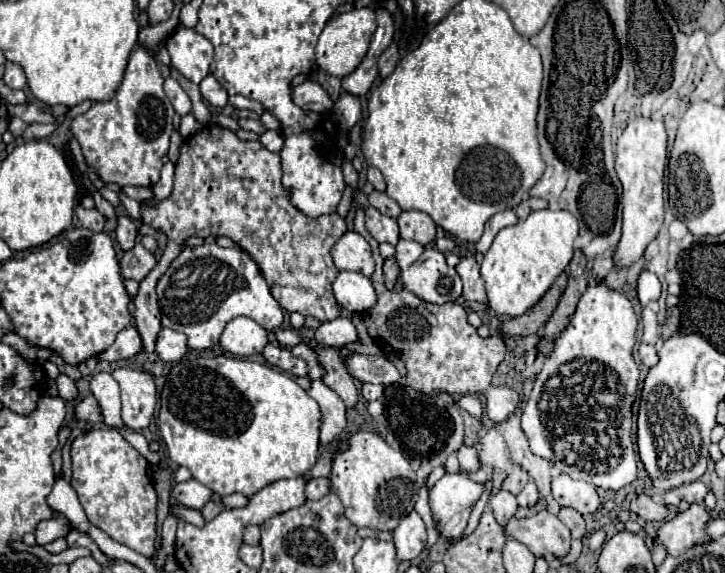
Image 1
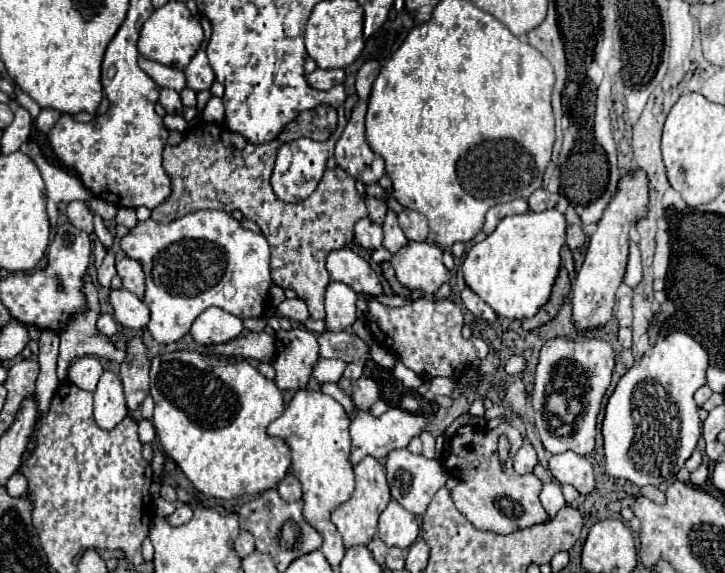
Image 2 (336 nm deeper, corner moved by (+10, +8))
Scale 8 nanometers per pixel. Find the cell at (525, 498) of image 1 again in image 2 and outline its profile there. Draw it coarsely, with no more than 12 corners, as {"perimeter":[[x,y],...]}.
{"perimeter":[[530,443],[518,449],[514,471],[532,473],[538,459]]}

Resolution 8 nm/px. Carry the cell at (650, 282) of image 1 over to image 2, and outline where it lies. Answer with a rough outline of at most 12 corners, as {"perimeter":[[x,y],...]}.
{"perimeter":[[630,241],[624,283],[636,287],[642,281],[640,251]]}

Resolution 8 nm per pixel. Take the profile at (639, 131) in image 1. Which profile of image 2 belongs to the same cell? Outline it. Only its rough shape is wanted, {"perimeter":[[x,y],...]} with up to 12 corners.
{"perimeter":[[628,173],[572,285],[578,331],[612,319],[648,179]]}

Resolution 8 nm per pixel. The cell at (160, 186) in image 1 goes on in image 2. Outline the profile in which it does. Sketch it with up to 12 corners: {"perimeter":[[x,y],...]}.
{"perimeter":[[230,213],[139,221],[146,329],[178,341],[208,307],[264,313],[268,241]]}

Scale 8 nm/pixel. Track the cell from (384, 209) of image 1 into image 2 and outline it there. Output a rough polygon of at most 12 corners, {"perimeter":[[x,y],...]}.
{"perimeter":[[366,199],[368,217],[374,223],[382,225],[386,217],[386,205],[384,201]]}

